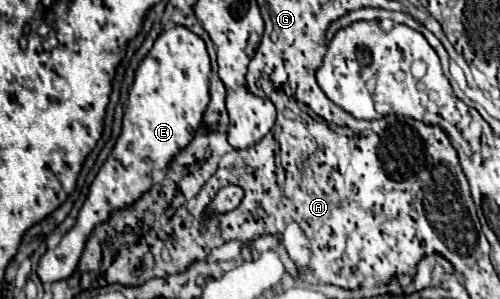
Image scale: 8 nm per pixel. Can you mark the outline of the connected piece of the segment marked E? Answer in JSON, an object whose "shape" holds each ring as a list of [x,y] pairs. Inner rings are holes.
{"shape":[[[175,25],[155,39],[151,51],[135,71],[121,135],[93,179],[77,223],[63,235],[55,249],[47,249],[37,265],[37,275],[43,283],[67,279],[77,267],[85,239],[91,235],[95,225],[107,221],[111,211],[127,207],[143,195],[151,187],[151,171],[167,169],[173,155],[177,155],[193,139],[209,103],[209,75],[211,61],[199,35],[183,25]]]}

